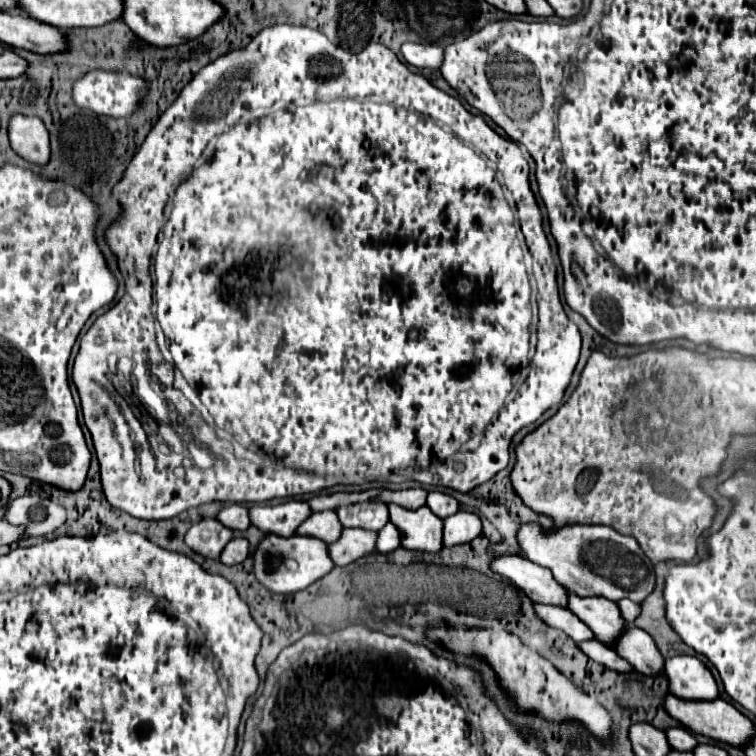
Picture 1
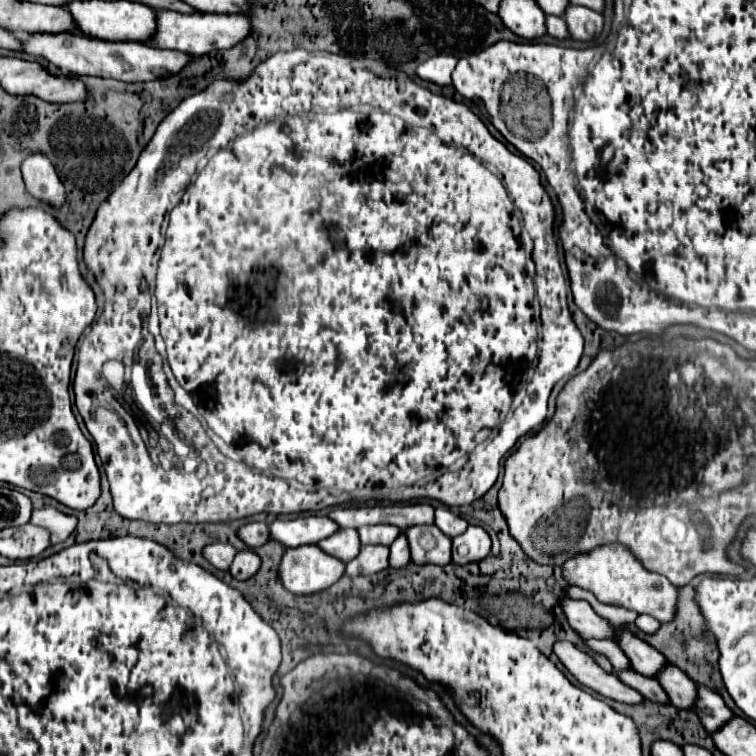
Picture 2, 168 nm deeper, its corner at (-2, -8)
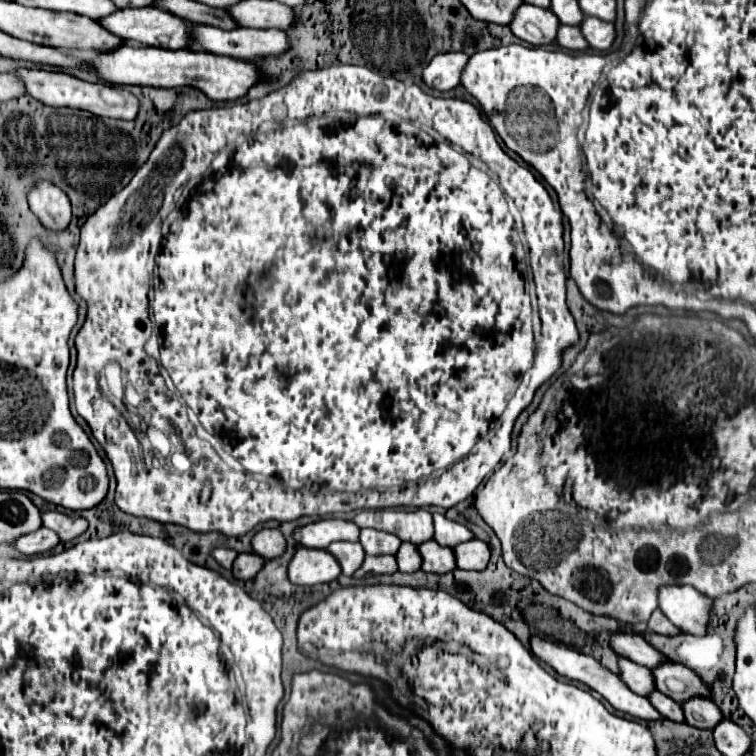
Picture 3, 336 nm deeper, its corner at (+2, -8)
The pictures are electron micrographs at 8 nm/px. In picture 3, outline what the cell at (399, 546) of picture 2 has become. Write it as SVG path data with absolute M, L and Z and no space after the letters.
M403 542L397 552L397 564L399 572L417 572L421 568L421 554L417 552L417 546Z

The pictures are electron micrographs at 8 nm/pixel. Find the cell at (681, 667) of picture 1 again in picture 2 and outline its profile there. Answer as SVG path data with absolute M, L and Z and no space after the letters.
M697 684L695 712L707 732L717 730L719 726L723 726L729 720L729 716L733 716L733 712L725 706L723 698L705 684Z

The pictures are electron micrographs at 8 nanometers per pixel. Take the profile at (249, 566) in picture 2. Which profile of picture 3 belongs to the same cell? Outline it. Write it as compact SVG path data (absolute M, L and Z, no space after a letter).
M239 554L233 564L233 576L237 580L251 580L261 568L265 560L257 554Z

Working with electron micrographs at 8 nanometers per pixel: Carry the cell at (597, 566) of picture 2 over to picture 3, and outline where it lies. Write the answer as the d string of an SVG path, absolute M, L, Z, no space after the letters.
M665 586L659 592L659 608L683 632L705 636L713 598L697 592L693 586Z

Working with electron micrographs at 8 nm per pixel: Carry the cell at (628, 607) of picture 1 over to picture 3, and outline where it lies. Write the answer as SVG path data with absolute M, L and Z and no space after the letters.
M655 610L651 614L651 620L649 620L647 626L649 626L649 630L653 630L657 634L665 634L665 636L677 636L677 634L681 634L681 628L677 628L675 624L671 624L669 618L663 616L661 610Z

